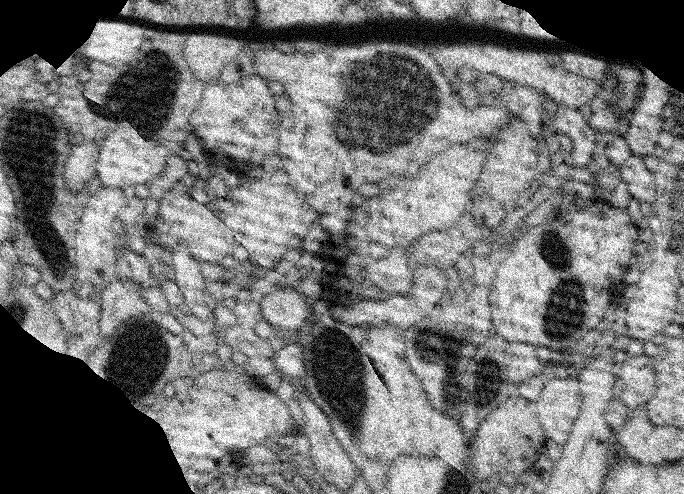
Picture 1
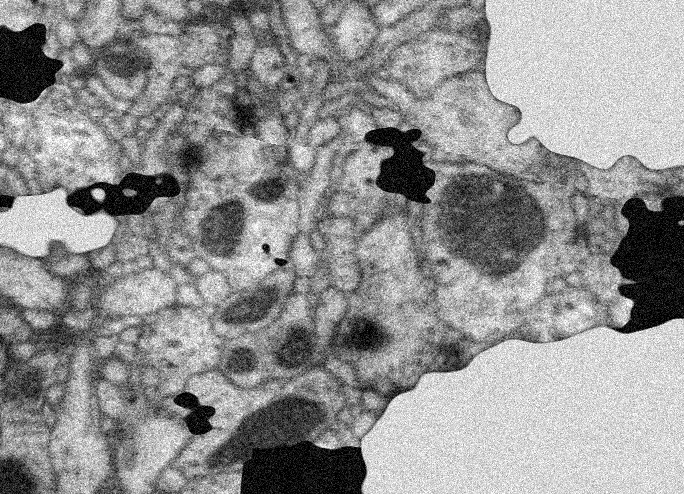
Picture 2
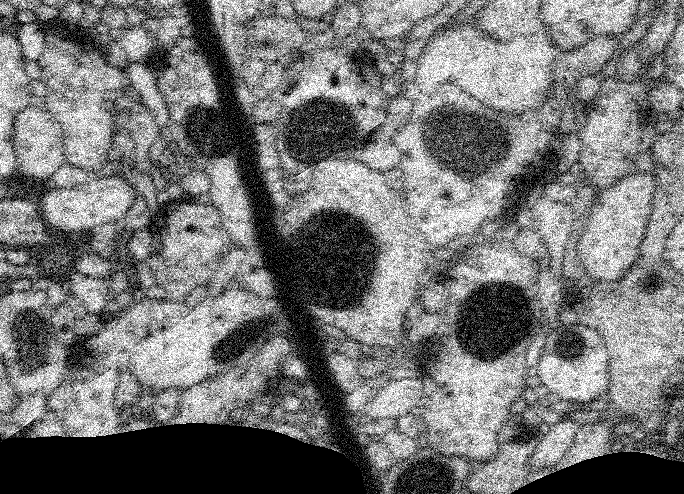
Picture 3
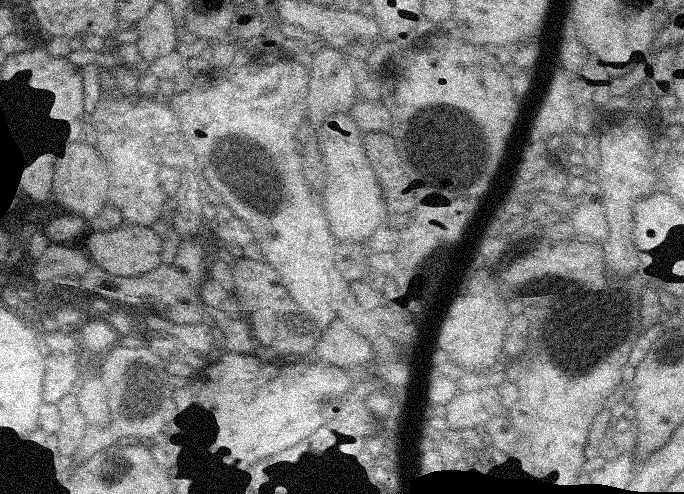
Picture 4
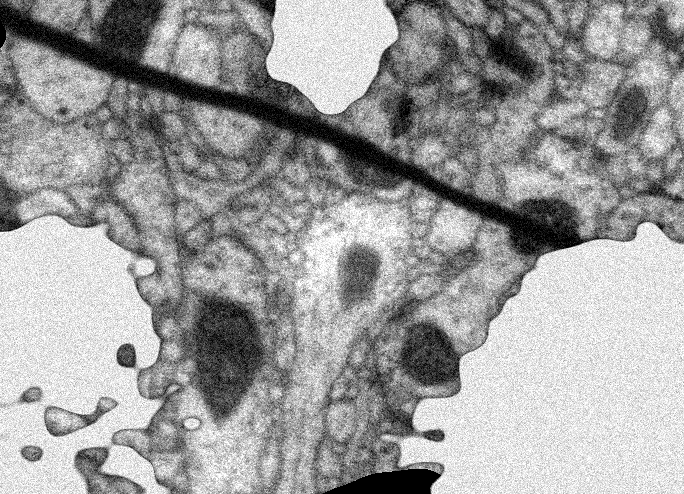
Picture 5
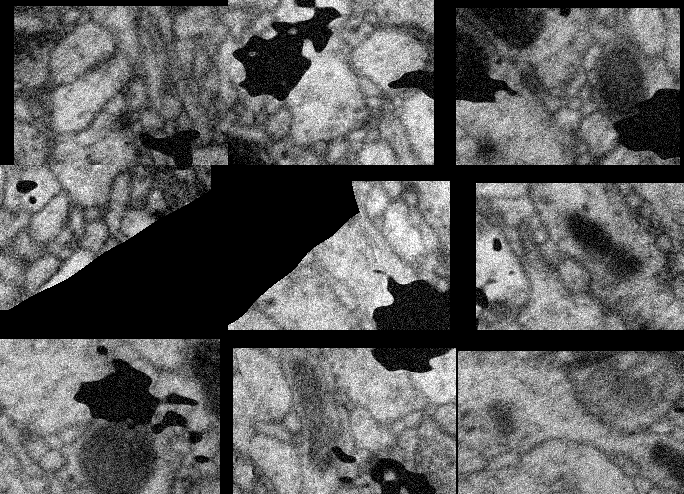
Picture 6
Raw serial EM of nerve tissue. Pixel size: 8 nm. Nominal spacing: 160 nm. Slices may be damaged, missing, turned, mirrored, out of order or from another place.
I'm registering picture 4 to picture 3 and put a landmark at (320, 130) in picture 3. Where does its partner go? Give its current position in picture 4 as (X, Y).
(443, 137)

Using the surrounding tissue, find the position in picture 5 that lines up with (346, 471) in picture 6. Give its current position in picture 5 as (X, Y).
(260, 22)

